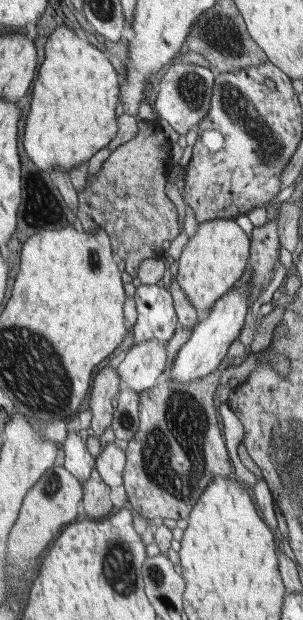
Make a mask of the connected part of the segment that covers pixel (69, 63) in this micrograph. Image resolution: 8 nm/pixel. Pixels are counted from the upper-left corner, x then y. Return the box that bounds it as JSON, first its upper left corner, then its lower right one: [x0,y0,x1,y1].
[23,27,119,173]

